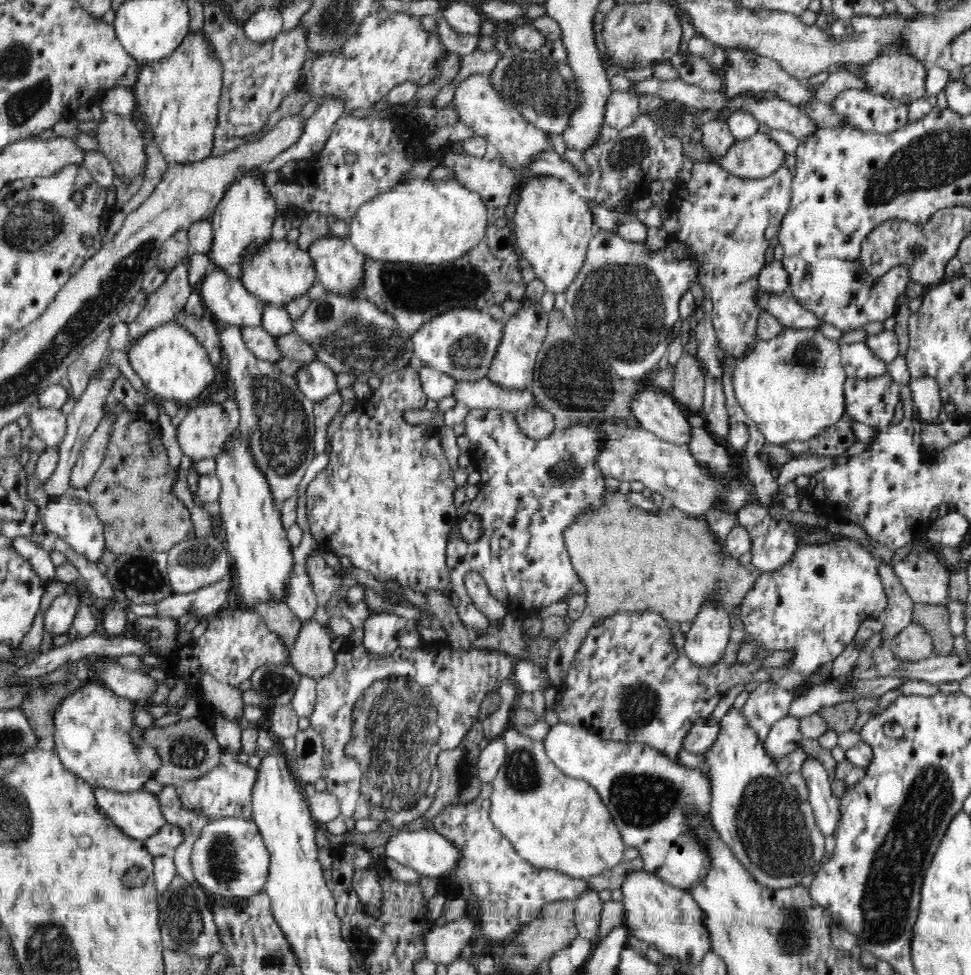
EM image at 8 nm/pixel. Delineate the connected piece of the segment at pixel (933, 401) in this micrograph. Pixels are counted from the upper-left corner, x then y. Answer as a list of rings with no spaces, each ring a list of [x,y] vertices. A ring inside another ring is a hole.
[[[932,376],[911,377],[909,386],[914,399],[916,419],[924,423],[937,422],[943,405],[940,403],[940,385]]]

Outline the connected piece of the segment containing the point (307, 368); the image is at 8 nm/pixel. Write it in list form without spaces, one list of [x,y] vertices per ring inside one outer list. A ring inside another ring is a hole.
[[[320,360],[305,363],[304,368],[296,374],[298,385],[308,399],[316,402],[326,400],[328,396],[339,392],[334,371]]]

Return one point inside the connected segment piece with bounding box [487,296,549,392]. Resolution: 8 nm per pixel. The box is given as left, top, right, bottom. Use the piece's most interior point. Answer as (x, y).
(513, 367)

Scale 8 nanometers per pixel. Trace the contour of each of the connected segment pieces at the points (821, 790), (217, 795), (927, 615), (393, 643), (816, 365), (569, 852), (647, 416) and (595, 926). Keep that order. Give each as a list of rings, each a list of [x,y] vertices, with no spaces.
[[[812,758],[804,766],[802,774],[808,785],[808,802],[816,827],[824,836],[835,836],[842,819],[840,797],[832,791],[826,769],[820,761]]]
[[[223,750],[220,763],[204,776],[192,782],[176,785],[180,798],[186,807],[191,810],[201,810],[209,817],[216,820],[228,816],[252,819],[251,790],[254,784],[255,770],[248,764],[243,764],[236,756]]]
[[[946,604],[914,605],[913,622],[922,625],[932,637],[936,655],[952,652],[954,636],[951,633],[950,609]]]
[[[386,612],[372,614],[362,625],[364,635],[361,645],[370,656],[388,656],[398,648],[396,634],[403,626],[404,619],[398,615]]]
[[[786,329],[773,340],[759,341],[738,358],[733,364],[731,382],[736,400],[742,405],[757,431],[764,435],[764,441],[782,446],[816,438],[830,426],[835,426],[846,413],[844,384],[847,374],[842,366],[841,346],[816,330]]]
[[[514,719],[511,720],[502,734],[507,756],[498,774],[490,782],[493,790],[486,806],[494,829],[504,835],[520,858],[538,870],[553,870],[572,878],[589,880],[620,864],[625,860],[624,850],[628,846],[624,844],[620,829],[600,793],[588,781],[564,774],[548,757],[544,742],[520,734],[516,723]]]
[[[645,384],[644,390],[632,398],[630,408],[638,424],[658,438],[677,445],[692,442],[690,419],[670,393]]]
[[[588,890],[588,893],[582,894],[574,904],[577,936],[596,943],[603,909],[598,892]]]

